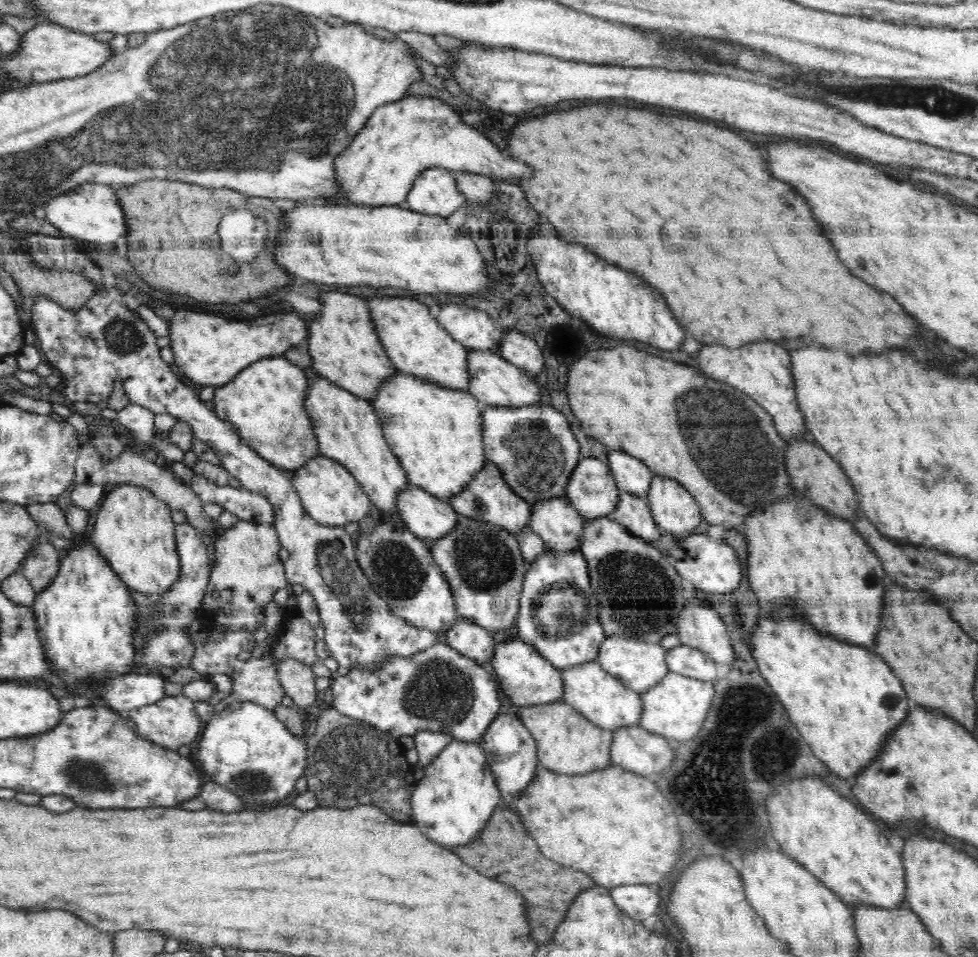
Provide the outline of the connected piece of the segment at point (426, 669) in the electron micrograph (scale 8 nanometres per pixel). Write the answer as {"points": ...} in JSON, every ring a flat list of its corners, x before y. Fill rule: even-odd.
{"points":[[438,642,409,657,390,657,375,671,350,669,345,676,334,675,331,680,332,706,342,714,367,722,397,739,400,736,414,736,421,730,431,730,442,732,461,742,481,744,481,738,499,714,498,686,495,675,490,674,484,666,450,645]]}

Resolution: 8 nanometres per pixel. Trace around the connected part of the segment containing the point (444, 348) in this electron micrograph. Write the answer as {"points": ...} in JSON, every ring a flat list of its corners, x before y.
{"points":[[402,296,368,298,365,302,380,343,398,372,426,379,448,389,469,390,467,348,440,325,426,304]]}

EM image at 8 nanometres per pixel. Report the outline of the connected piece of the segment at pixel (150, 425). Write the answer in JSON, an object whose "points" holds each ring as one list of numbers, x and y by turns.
{"points":[[131,403,124,410,117,412,116,421,126,426,132,433,135,440,140,442,152,442,154,436,154,417,156,414,150,410]]}

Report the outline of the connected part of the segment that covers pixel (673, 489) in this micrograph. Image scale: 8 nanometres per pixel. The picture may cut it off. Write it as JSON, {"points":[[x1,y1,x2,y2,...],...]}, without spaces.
{"points":[[653,475,646,497,656,524,673,536,684,538,700,524,698,501,676,480]]}

